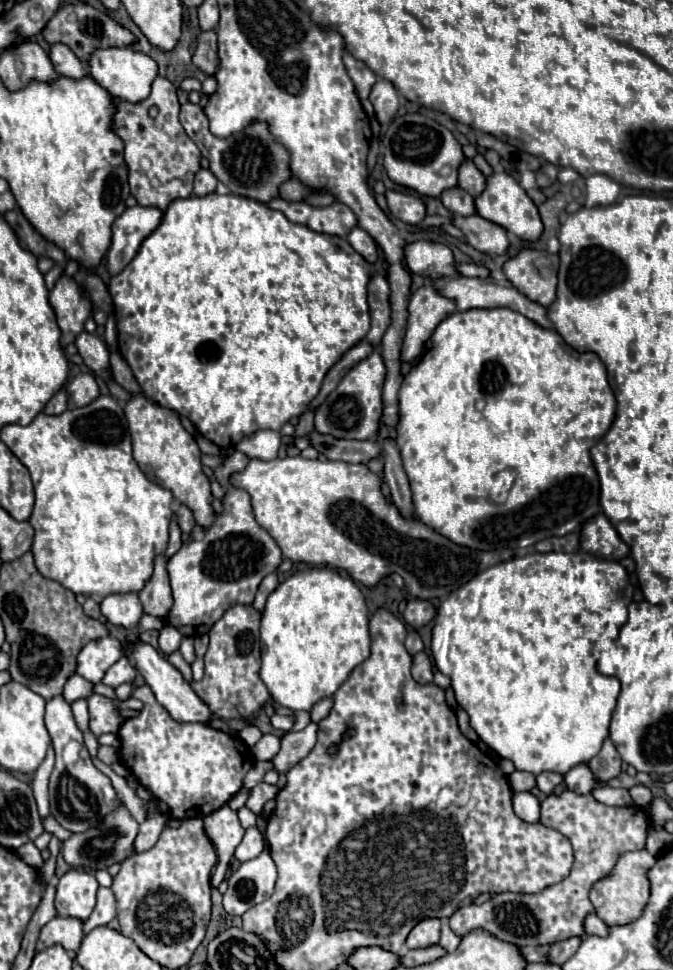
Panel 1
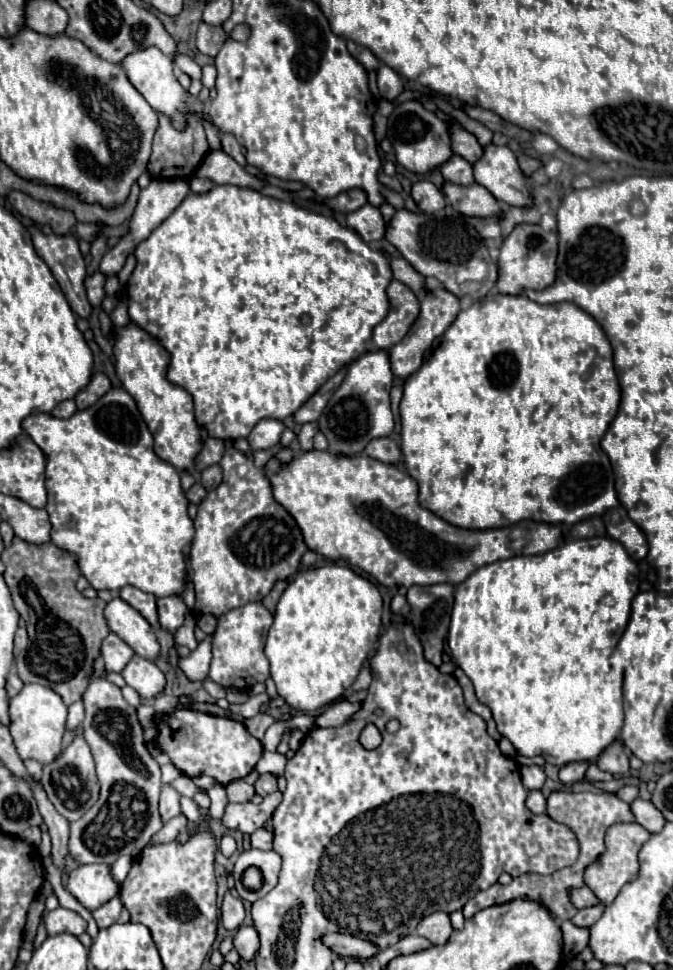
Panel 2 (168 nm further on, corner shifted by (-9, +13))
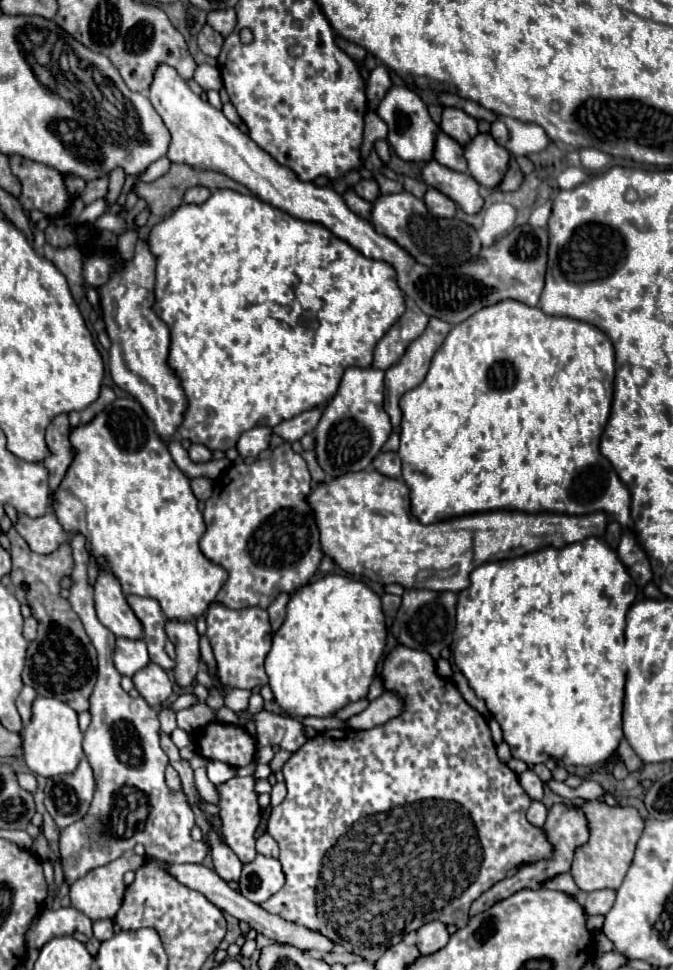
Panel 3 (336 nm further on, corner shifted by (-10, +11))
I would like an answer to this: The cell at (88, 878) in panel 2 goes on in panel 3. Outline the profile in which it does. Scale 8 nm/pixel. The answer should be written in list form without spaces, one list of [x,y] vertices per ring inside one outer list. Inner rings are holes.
[[[126,853],[124,857],[102,865],[100,869],[92,869],[88,871],[84,877],[80,877],[78,881],[74,881],[70,885],[70,899],[72,899],[72,907],[76,907],[78,911],[82,911],[86,917],[90,917],[92,921],[96,919],[114,919],[116,911],[122,905],[122,897],[124,897],[124,873],[126,871],[136,871],[140,865],[144,865],[146,855],[138,855],[138,853]]]

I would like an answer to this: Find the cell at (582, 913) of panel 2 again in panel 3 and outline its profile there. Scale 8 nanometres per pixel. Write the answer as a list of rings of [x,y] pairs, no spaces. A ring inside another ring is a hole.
[[[610,889],[588,893],[586,899],[582,901],[584,913],[586,915],[606,915],[614,905],[614,897],[616,897],[616,893]]]

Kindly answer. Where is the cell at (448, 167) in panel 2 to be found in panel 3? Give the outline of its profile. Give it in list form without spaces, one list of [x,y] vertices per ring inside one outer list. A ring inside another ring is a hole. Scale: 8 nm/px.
[[[444,133],[438,135],[434,159],[452,171],[458,171],[458,173],[468,171],[468,163],[464,161],[464,149]]]

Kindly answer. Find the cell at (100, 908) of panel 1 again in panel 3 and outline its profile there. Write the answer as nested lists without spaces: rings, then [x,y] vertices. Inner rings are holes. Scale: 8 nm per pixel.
[[[100,919],[100,921],[94,921],[94,937],[98,941],[106,941],[114,935],[114,921],[112,919]]]

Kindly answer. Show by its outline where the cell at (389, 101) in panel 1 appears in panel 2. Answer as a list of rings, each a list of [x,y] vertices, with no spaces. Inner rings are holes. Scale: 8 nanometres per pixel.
[[[381,65],[377,69],[377,85],[379,85],[379,93],[383,99],[395,99],[401,91],[403,91],[403,83],[401,77],[387,65]]]

